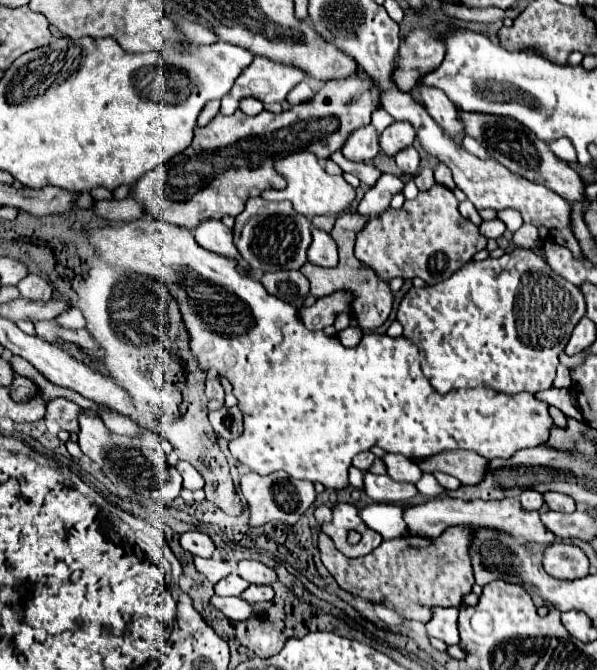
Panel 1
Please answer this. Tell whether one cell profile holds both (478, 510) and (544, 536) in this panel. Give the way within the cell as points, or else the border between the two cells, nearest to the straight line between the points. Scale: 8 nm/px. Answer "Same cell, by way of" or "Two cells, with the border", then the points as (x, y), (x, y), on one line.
Same cell, by way of (512, 521)

